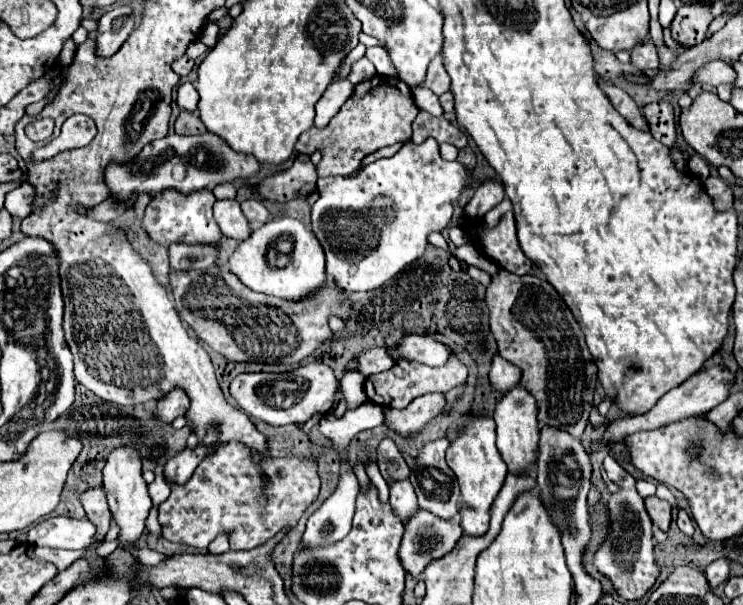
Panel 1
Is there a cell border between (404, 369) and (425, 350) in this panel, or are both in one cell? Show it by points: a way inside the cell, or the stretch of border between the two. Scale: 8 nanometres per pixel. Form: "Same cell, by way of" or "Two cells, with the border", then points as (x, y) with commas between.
Two cells, with the border (395, 361), (398, 361), (399, 359), (406, 359), (421, 362), (422, 364), (427, 364), (428, 366), (440, 367), (446, 364), (452, 352)

